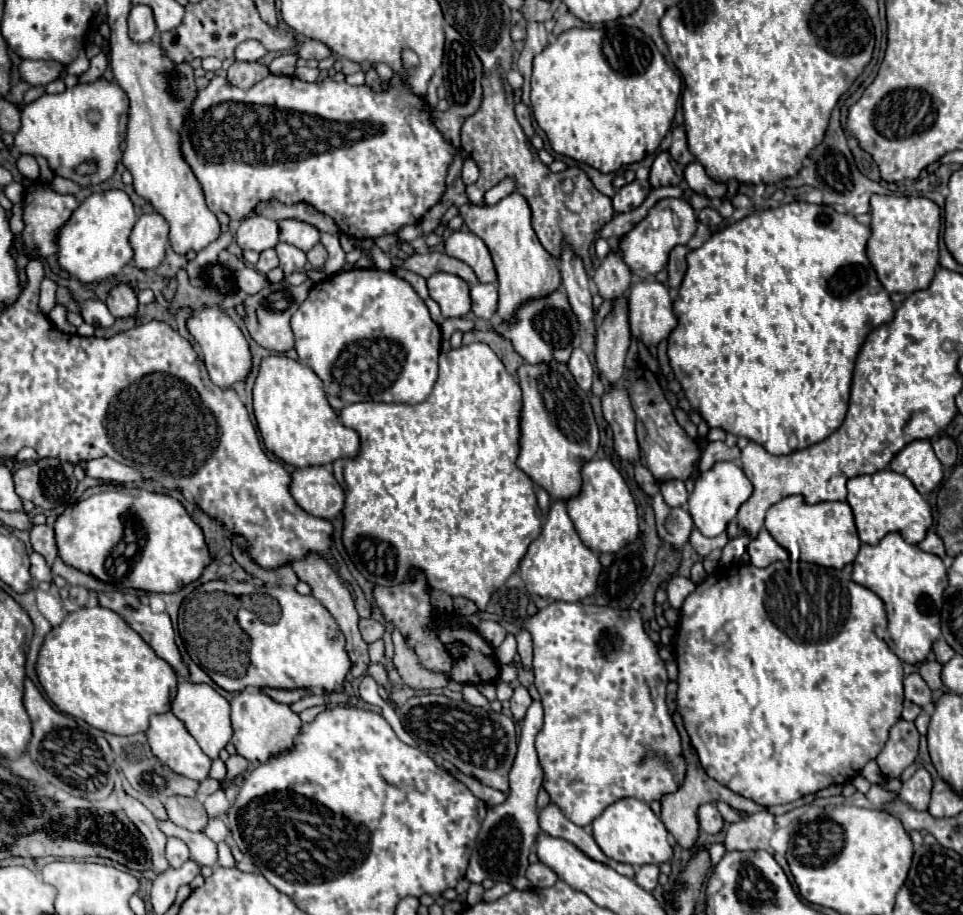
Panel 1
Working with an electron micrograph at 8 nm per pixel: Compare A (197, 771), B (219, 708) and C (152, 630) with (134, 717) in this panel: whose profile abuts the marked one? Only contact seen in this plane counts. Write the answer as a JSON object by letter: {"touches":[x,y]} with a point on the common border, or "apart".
{"A":{"touches":[153,715]},"B":{"touches":[173,695]},"C":{"touches":[142,639]}}

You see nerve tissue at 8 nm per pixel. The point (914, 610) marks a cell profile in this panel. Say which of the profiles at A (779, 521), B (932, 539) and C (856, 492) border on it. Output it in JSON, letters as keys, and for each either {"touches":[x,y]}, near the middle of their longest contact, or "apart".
{"A":{"touches":[857,553]},"B":{"touches":[928,552]},"C":{"touches":[889,533]}}

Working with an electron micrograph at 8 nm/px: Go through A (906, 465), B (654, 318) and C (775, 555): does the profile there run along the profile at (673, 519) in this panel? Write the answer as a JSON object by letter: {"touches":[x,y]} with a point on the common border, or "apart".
{"A":"apart","B":"apart","C":"apart"}

